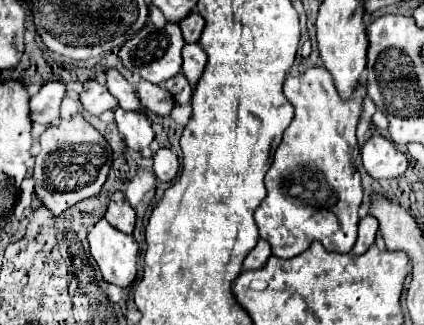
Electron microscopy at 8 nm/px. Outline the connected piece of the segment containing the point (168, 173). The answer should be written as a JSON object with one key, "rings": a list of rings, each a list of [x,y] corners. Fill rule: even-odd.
{"rings":[[[160,149],[154,155],[154,171],[160,181],[172,181],[178,175],[178,157],[170,149]]]}

